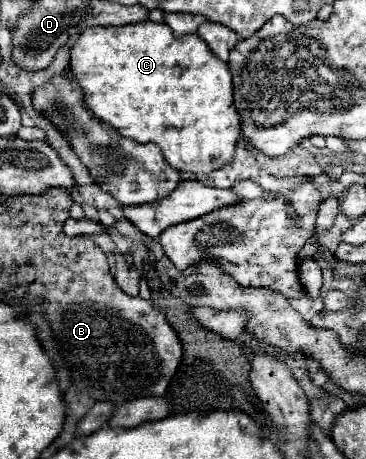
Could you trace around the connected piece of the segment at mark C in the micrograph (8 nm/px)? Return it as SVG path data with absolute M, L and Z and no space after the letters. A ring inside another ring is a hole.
M150 20L128 26L86 28L70 48L68 70L74 82L82 86L84 102L94 116L100 116L120 134L136 142L156 144L172 168L192 174L210 174L232 160L236 142L240 140L240 118L232 106L230 68L224 60L212 56L198 34L174 38L168 24Z

